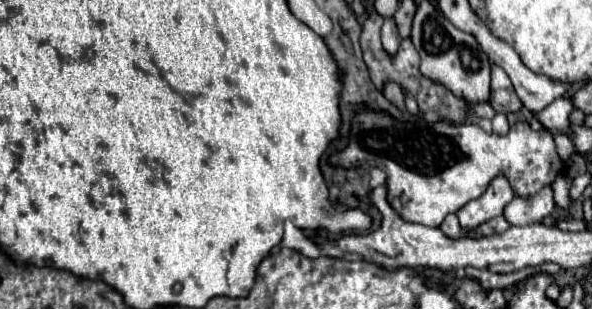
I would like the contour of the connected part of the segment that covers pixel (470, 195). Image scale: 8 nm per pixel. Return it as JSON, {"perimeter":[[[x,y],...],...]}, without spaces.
{"perimeter":[[[358,107],[352,119],[350,143],[342,153],[330,157],[332,165],[340,167],[358,167],[368,163],[372,167],[380,167],[388,173],[388,201],[396,209],[396,213],[410,223],[420,223],[428,227],[440,227],[446,215],[456,213],[468,201],[478,199],[490,181],[498,175],[506,177],[514,189],[514,193],[522,199],[534,197],[544,185],[552,185],[558,175],[566,171],[566,163],[560,159],[556,151],[556,143],[548,131],[534,131],[526,121],[518,121],[510,125],[506,135],[486,133],[478,125],[450,125],[446,121],[426,123],[420,117],[406,117],[406,121],[396,121],[384,111],[370,111],[368,107]]]}

